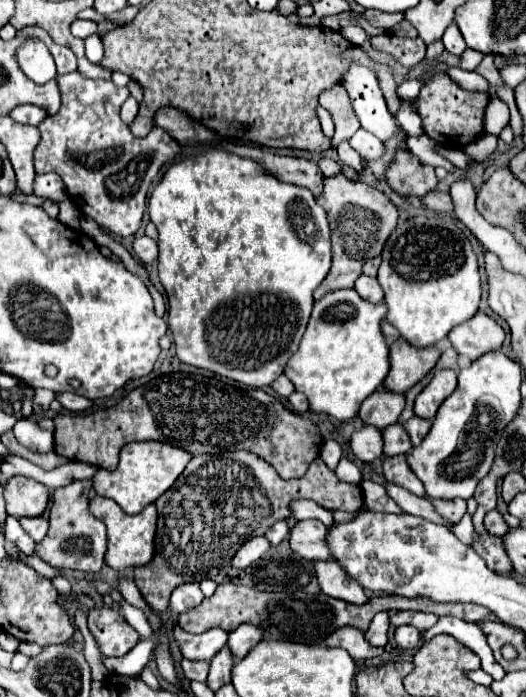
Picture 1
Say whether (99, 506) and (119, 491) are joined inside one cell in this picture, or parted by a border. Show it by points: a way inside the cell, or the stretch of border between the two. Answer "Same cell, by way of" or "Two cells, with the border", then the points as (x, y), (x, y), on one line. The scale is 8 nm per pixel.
Two cells, with the border (98, 495), (112, 499), (130, 515), (139, 513), (144, 507), (154, 504)

